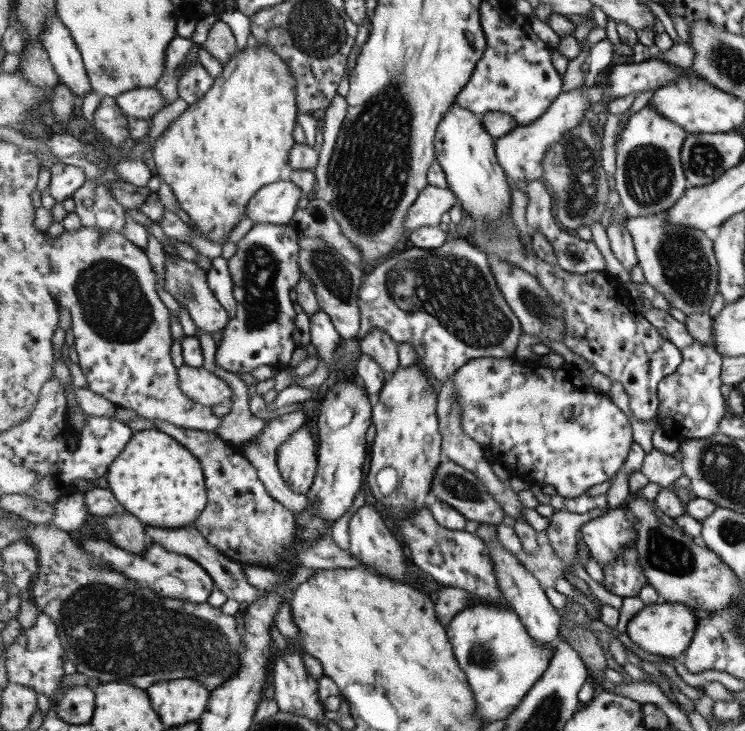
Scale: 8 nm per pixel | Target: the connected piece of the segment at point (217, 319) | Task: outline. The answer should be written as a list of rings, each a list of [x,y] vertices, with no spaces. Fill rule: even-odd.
[[[165,257],[165,288],[166,291],[173,295],[177,302],[182,303],[191,320],[198,328],[196,337],[199,338],[201,333],[208,333],[212,336],[213,332],[225,329],[228,326],[229,313],[223,304],[217,300],[217,295],[211,290],[209,286],[207,271],[199,264],[184,259],[175,259],[169,261],[169,257]]]

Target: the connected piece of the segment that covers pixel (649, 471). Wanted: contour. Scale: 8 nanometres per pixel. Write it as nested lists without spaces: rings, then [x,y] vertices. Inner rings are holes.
[[[657,448],[646,454],[640,471],[650,478],[650,482],[655,482],[662,487],[671,487],[675,480],[679,480],[684,475],[682,461],[674,454],[661,452]]]

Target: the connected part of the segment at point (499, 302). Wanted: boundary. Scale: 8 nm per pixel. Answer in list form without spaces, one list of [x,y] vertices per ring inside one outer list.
[[[458,236],[449,238],[441,248],[413,246],[375,265],[365,275],[359,308],[359,339],[381,328],[397,344],[411,344],[420,365],[440,382],[476,358],[514,357],[524,334],[499,288],[487,253]]]

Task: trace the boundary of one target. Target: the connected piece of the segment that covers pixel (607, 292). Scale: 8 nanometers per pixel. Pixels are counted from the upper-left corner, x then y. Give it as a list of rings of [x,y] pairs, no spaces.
[[[545,260],[537,261],[532,270],[551,299],[565,311],[567,332],[563,343],[610,381],[622,383],[635,419],[658,418],[661,401],[658,386],[683,363],[681,349],[663,338],[661,332],[637,312],[629,290],[607,271],[572,273]]]

